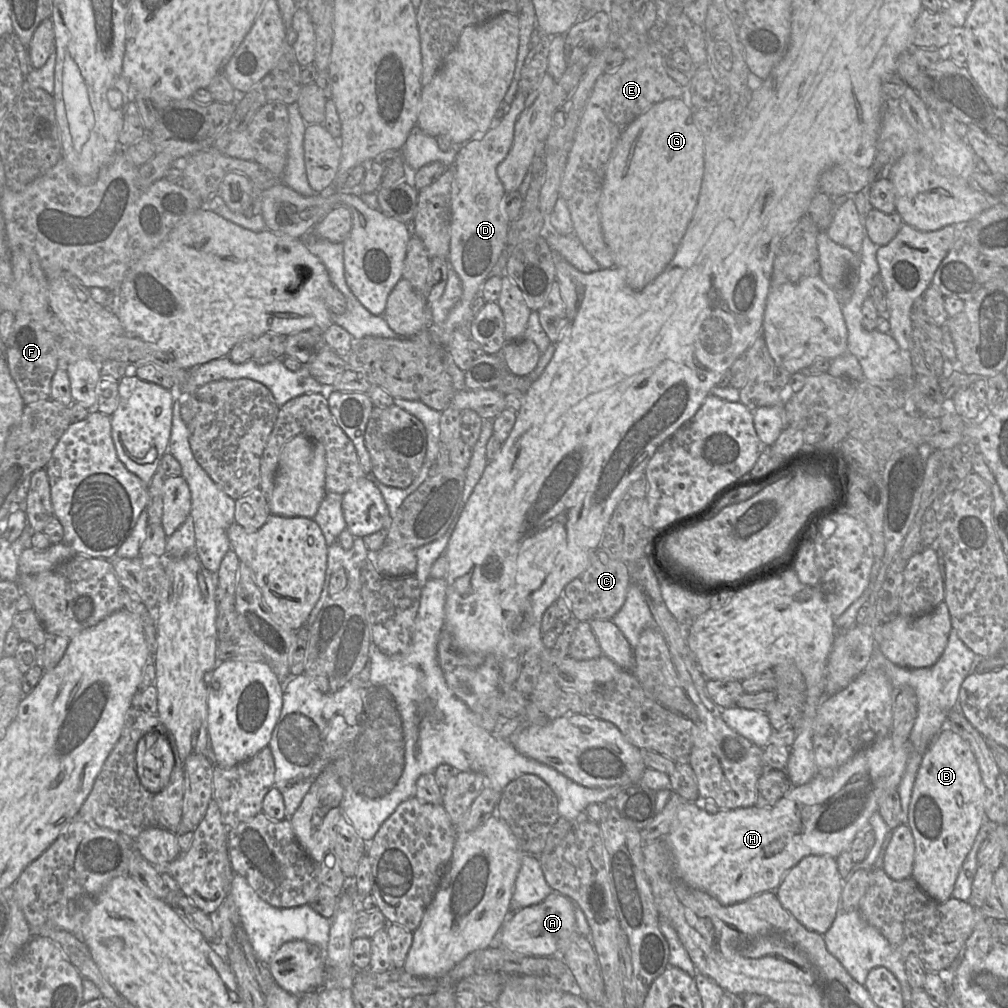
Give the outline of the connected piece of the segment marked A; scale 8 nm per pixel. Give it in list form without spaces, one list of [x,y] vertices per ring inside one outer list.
[[[553,891],[543,902],[511,912],[498,932],[501,946],[525,956],[560,956],[576,932],[575,907],[571,899]]]

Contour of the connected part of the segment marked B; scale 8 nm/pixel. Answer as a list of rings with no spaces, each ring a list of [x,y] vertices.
[[[944,727],[923,754],[908,806],[907,823],[915,842],[912,878],[928,896],[937,902],[942,903],[952,897],[962,864],[986,820],[984,799],[985,786],[969,743],[951,729]]]

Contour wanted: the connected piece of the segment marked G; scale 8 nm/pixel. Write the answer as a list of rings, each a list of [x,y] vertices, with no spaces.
[[[681,97],[653,104],[621,133],[606,169],[600,219],[614,267],[626,270],[627,283],[633,290],[641,291],[651,284],[674,258],[698,204],[704,168],[704,140],[695,123],[693,108]]]

